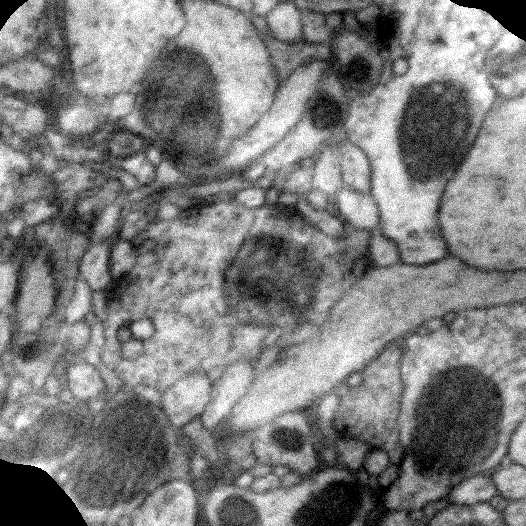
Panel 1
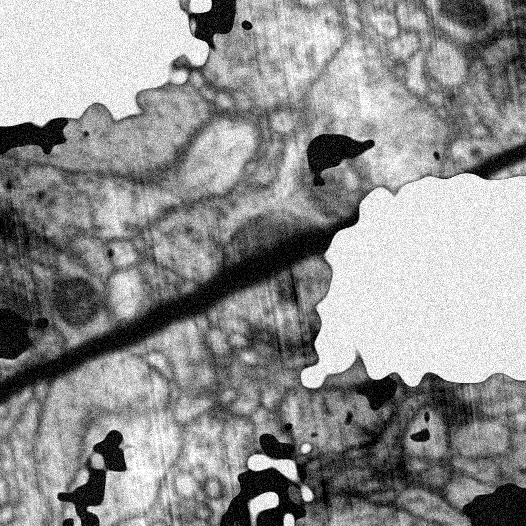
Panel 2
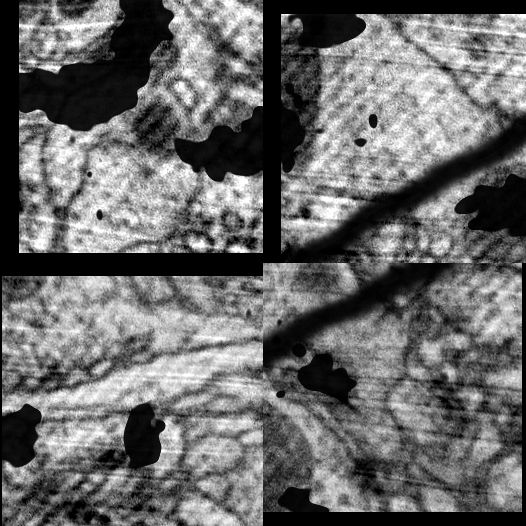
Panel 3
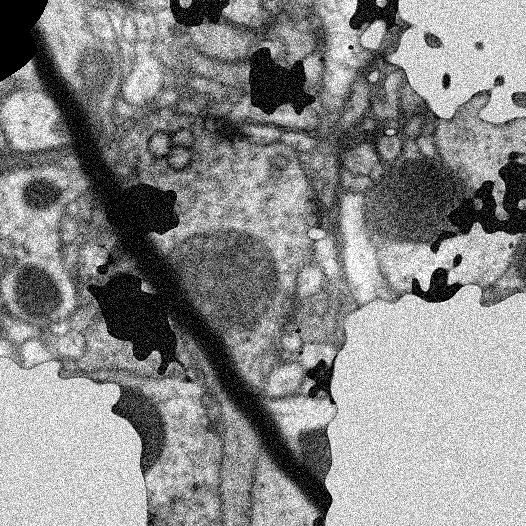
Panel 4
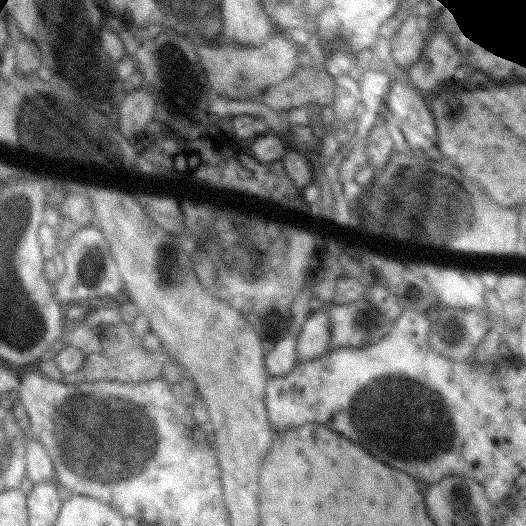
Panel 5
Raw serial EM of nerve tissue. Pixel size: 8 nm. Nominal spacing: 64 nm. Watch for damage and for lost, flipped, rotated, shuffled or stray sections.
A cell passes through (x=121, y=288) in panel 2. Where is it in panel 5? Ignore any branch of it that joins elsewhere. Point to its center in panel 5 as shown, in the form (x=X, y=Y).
(x=314, y=337)

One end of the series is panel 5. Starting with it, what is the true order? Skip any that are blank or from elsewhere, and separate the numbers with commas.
5, 1, 4, 3, 2

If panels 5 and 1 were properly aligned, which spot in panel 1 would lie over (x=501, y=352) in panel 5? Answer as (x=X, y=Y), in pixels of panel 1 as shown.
(x=375, y=29)

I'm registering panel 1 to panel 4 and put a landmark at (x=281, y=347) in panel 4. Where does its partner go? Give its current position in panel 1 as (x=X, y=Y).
(x=322, y=208)

